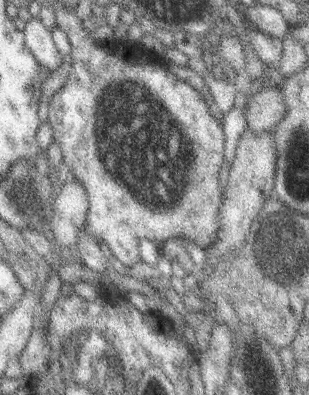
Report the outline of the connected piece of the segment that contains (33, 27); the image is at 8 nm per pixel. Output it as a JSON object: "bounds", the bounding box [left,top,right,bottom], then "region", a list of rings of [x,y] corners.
{"bounds":[20,17,62,72],"region":[[[32,17],[28,20],[20,33],[25,47],[39,65],[46,67],[49,72],[56,70],[61,65],[62,55],[55,50],[50,32],[38,18]]]}

